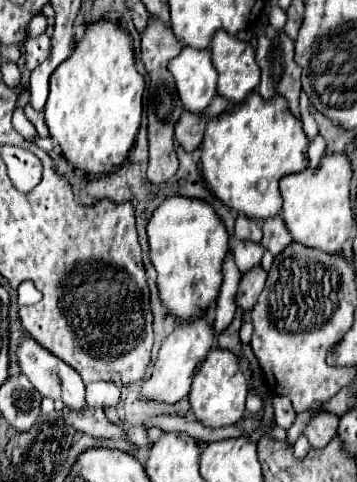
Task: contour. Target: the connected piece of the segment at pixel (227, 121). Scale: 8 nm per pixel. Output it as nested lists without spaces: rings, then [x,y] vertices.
[[[252,92],[242,104],[232,104],[226,114],[220,114],[206,126],[200,144],[202,178],[214,196],[236,214],[254,220],[266,220],[280,214],[282,198],[278,182],[290,172],[302,172],[308,166],[308,138],[302,122],[288,110],[284,98],[274,96],[264,100]]]

